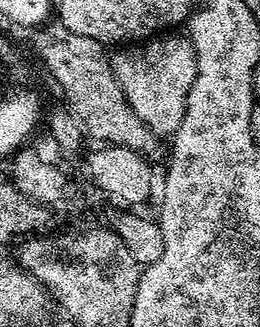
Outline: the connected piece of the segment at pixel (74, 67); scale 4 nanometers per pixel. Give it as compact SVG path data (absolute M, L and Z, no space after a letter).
M50 20L29 32L30 50L43 61L61 87L70 106L68 114L81 122L86 136L96 137L99 143L123 146L142 155L155 149L156 134L148 129L129 107L121 87L111 70L108 50L99 41L91 42L85 35L70 31L58 20Z

